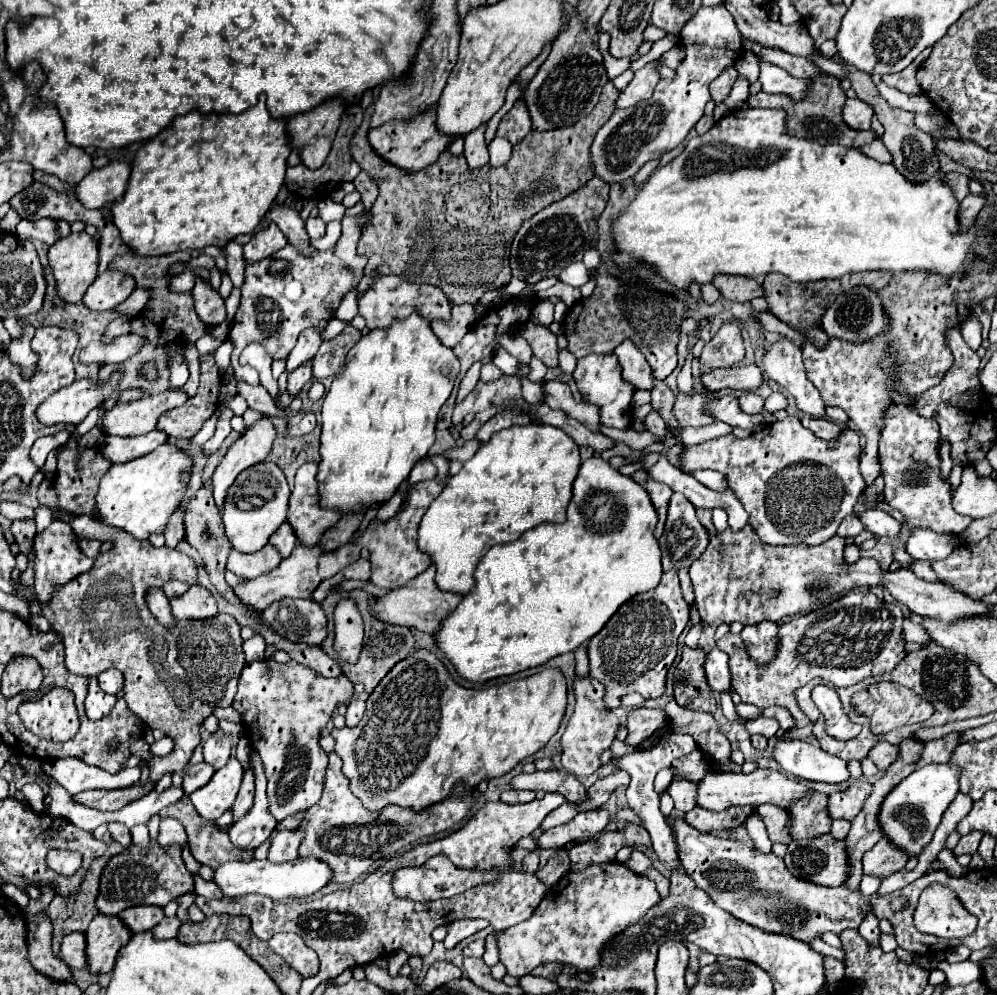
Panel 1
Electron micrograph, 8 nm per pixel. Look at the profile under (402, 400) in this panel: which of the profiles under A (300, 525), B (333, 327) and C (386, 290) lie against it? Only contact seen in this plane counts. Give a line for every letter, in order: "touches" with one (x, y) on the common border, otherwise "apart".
A: touches (318, 495)
B: apart
C: touches (402, 319)

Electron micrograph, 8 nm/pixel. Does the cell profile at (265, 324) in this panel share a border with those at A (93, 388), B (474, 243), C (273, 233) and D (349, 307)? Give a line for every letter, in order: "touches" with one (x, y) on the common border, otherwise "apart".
A: apart
B: touches (359, 254)
C: touches (269, 256)
D: touches (342, 301)

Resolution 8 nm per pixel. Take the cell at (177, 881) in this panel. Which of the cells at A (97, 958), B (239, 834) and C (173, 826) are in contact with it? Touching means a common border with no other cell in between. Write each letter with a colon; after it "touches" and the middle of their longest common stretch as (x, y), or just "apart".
A: touches (108, 914)
B: apart
C: touches (168, 845)

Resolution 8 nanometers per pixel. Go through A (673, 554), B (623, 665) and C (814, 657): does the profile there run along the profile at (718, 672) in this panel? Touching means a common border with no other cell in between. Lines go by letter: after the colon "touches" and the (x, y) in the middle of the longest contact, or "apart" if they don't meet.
A: apart
B: apart
C: touches (727, 665)

